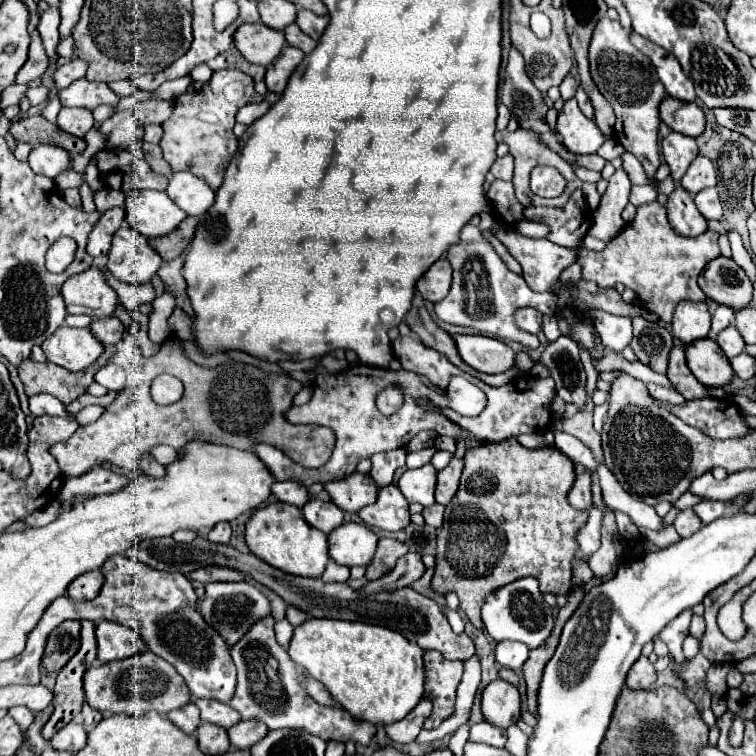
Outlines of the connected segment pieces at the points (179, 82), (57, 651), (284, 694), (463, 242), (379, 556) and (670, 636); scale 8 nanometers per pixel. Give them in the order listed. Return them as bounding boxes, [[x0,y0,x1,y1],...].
[[154,75,192,100],[42,620,80,672],[230,616,376,746],[434,224,557,350],[366,538,408,578],[658,608,692,664]]

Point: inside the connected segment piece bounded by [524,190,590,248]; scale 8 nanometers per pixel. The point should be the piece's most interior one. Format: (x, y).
(568, 225)

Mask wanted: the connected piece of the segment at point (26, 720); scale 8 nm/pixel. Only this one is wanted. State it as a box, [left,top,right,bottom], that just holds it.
[8,706,34,738]

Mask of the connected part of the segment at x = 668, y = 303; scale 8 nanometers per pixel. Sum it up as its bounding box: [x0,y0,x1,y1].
[578,200,720,322]

